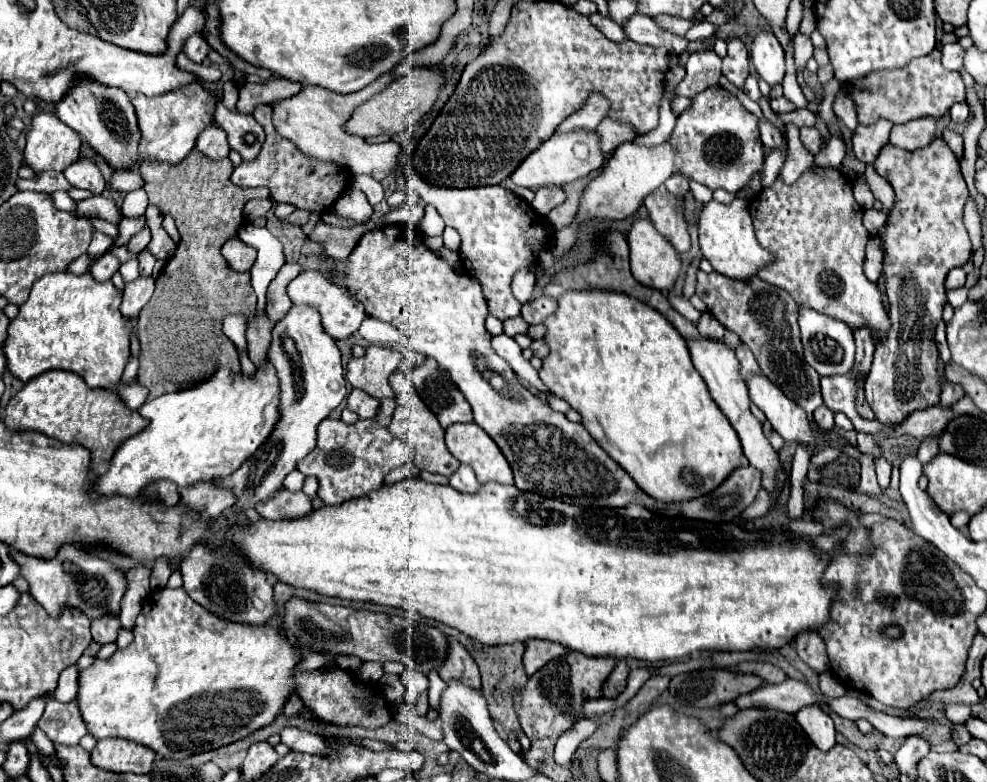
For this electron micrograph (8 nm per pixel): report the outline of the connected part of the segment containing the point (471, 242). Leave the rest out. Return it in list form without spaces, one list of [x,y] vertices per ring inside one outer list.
[[[415,172],[405,176],[405,184],[417,196],[421,196],[427,204],[435,206],[437,212],[441,214],[441,218],[445,220],[445,224],[455,228],[461,234],[461,250],[459,250],[461,262],[463,262],[467,274],[475,276],[475,280],[479,280],[479,284],[483,288],[483,294],[487,298],[487,304],[489,304],[489,312],[493,316],[497,316],[499,320],[519,316],[521,314],[521,304],[515,302],[509,284],[511,284],[513,274],[519,268],[531,266],[531,264],[537,262],[539,244],[553,238],[551,226],[549,226],[549,232],[545,230],[545,218],[541,218],[537,212],[533,212],[529,202],[525,202],[523,198],[517,198],[513,192],[509,192],[503,186],[479,186],[479,188],[461,188],[461,190],[459,188],[435,188],[435,186],[425,184]]]

